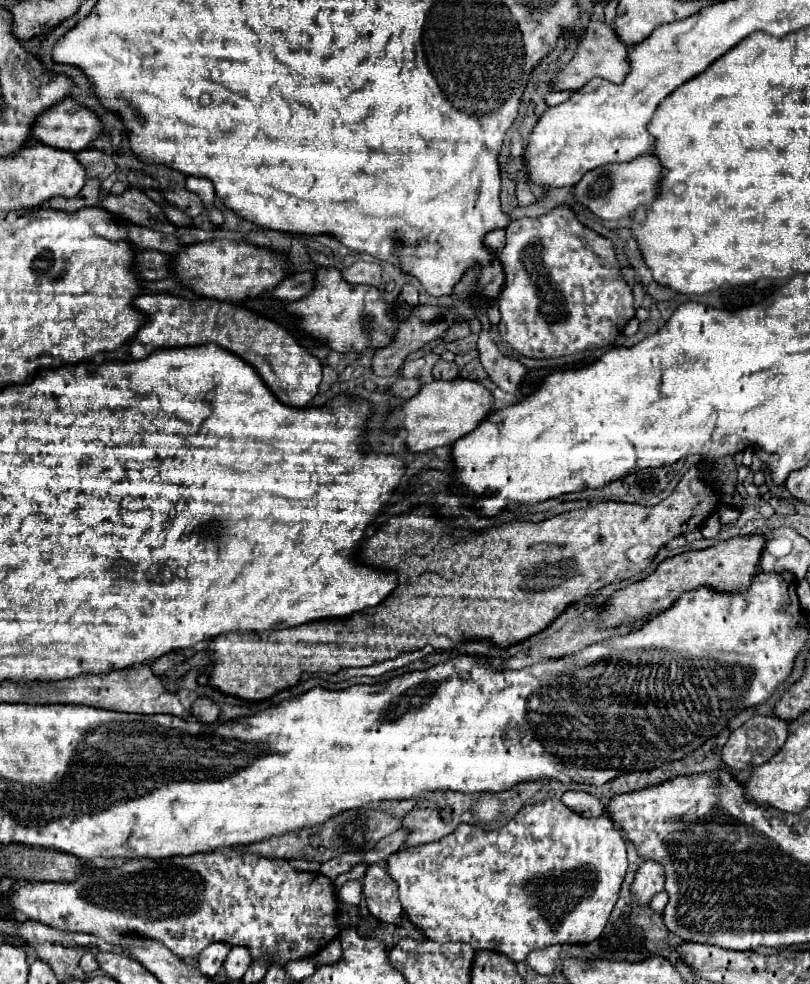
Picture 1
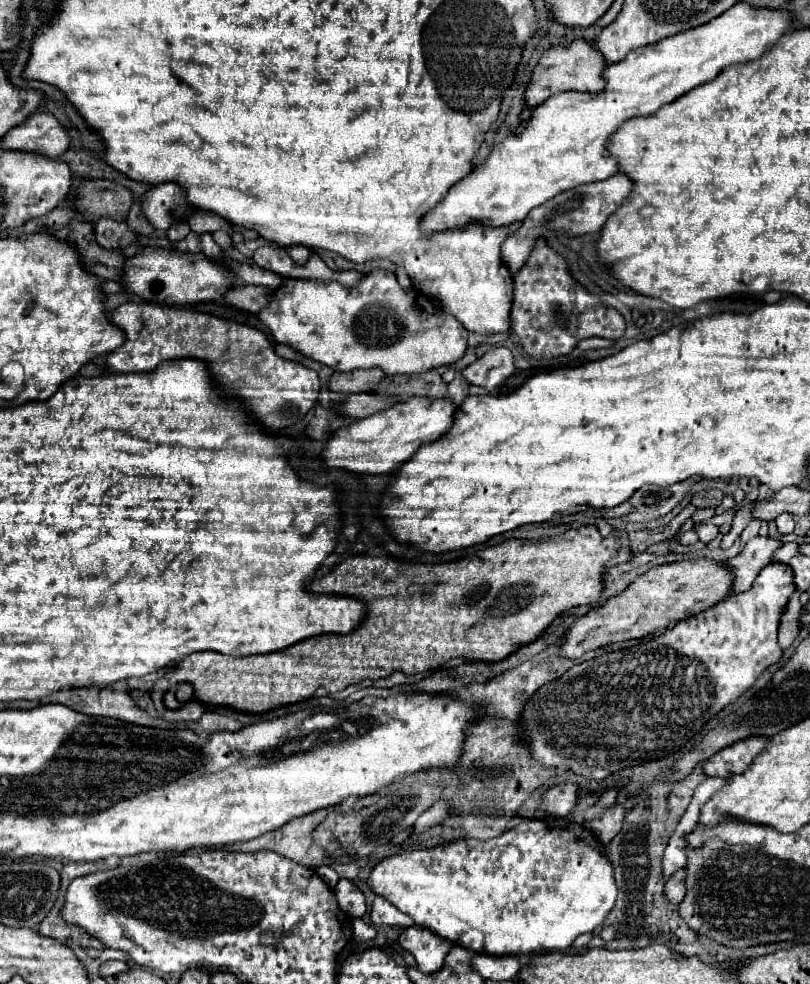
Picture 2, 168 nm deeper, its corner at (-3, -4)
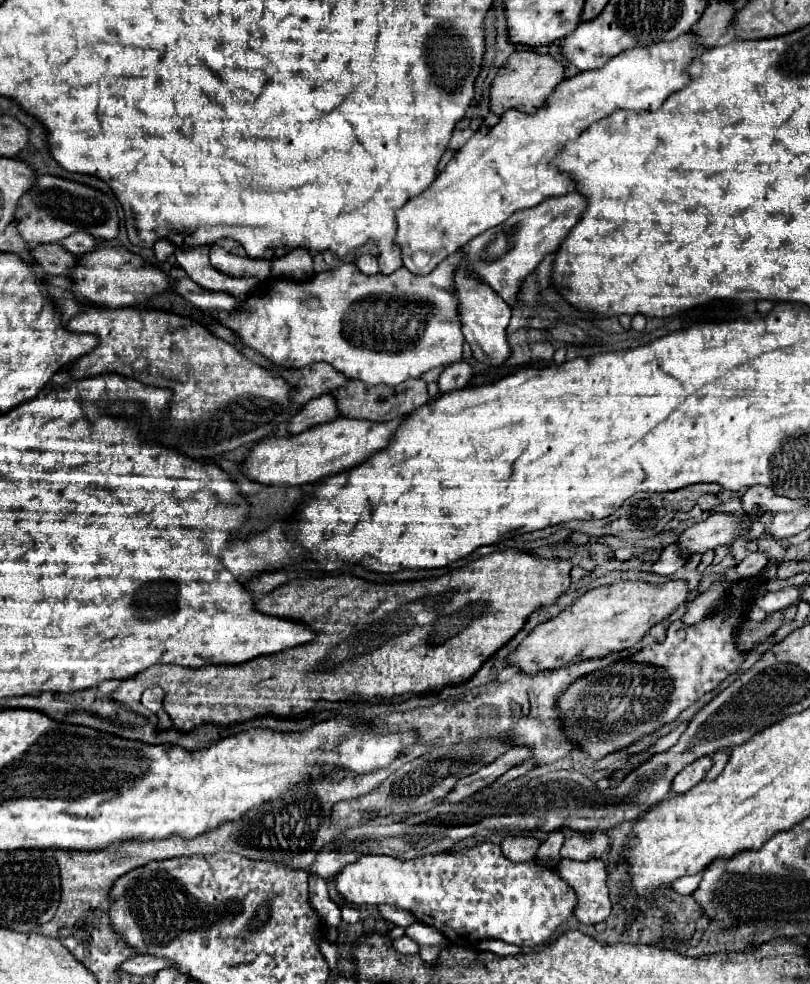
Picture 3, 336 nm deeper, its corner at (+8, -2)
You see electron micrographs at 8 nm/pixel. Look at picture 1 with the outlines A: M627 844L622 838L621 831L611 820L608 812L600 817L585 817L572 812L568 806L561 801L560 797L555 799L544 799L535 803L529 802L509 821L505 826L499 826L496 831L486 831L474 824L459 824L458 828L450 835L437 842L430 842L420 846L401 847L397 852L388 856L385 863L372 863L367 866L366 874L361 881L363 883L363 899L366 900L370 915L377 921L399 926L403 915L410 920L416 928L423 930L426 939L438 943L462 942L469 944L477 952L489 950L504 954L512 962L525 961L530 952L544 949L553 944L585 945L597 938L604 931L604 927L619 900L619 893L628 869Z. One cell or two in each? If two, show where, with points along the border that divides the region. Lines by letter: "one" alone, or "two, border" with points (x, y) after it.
A: two, border (384, 864), (386, 874), (397, 887), (398, 899), (403, 914)

